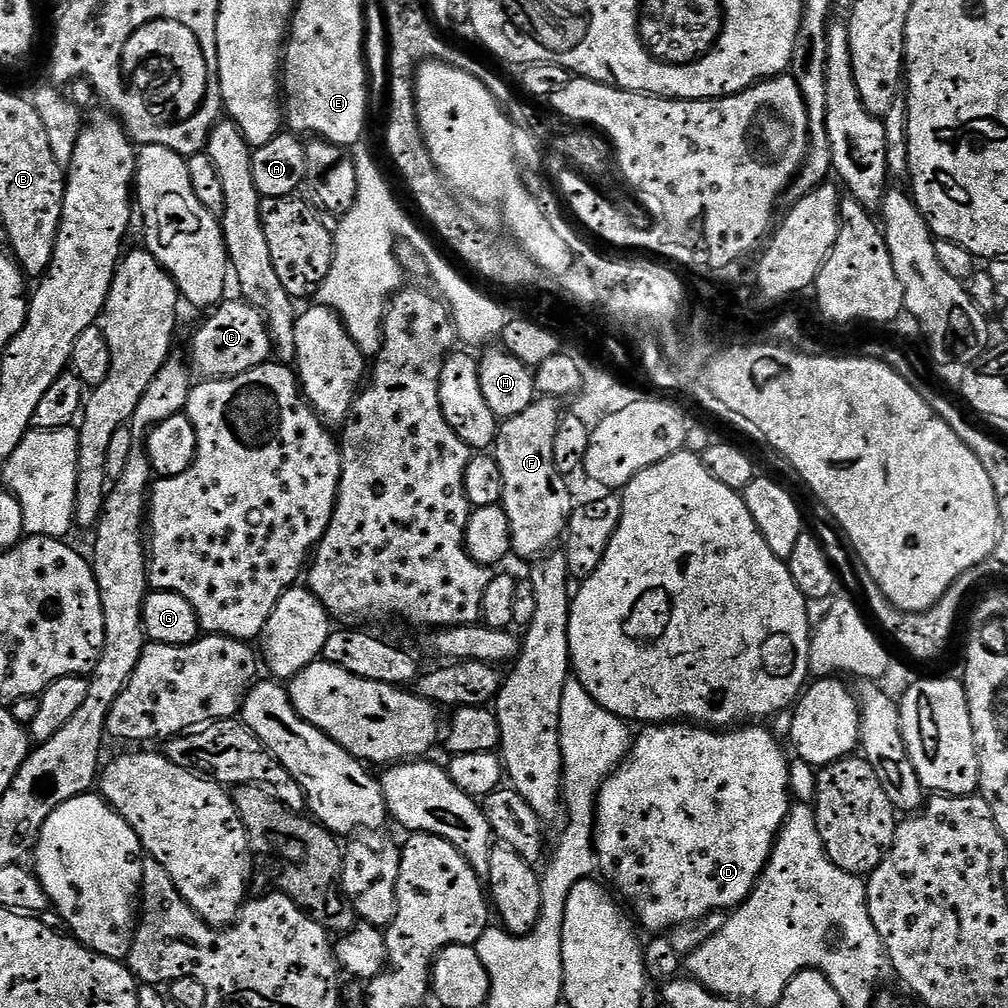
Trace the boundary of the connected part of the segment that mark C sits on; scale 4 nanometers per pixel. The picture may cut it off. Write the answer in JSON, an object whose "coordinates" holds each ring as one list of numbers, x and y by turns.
{"coordinates":[[243,298,225,299,215,310,209,311,200,329,192,336,192,360,190,364,201,377,209,380,224,380,227,376,246,374,246,370,254,370,258,366,269,363,273,359,272,335,268,332,268,323,264,315,254,306,250,306]]}

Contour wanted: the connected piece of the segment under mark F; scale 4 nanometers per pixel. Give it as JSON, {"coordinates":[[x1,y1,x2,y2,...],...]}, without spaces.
{"coordinates":[[540,396,533,404,526,406,522,414,514,414,514,418,503,421,496,434,494,455,498,467,502,469,500,504,506,510,506,518,510,518,512,552,528,560,527,562,543,557,553,546,559,545,567,533,568,520,572,517,574,499,572,500,572,492,568,489,569,481,561,476,560,471,554,466,554,434,558,434,560,425,562,415,560,404,559,399]]}

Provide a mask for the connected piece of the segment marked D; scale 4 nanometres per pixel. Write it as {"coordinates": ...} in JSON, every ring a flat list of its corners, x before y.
{"coordinates":[[669,722,667,724,654,724,643,729,644,733,641,734,640,737,633,739,630,744,630,751,627,756,625,756,623,762,616,767,614,771,612,771,605,779,604,784,600,788,599,794,596,796,596,814,594,817,594,855,596,857,596,863,598,865,599,871,602,873,604,871,603,879,607,881,609,885,621,897,622,895,628,899,627,907,631,909,633,908,636,911,635,919,638,921,640,919,639,927,641,929,649,928,652,931,652,934,664,934,667,928,676,928,679,924,688,924,691,920,700,920,703,916,708,916,711,912,724,912,727,913,729,910,735,910,740,907,741,904,747,900,748,895,756,889,756,882,760,879,761,876,764,875,764,868,768,864,768,860,772,856,773,850,776,849,776,840,780,836,780,831,782,830,782,826,786,822,786,818,788,817,788,809,792,807,794,803,794,797,792,797,792,776,788,773,788,756,789,753,786,751,784,753,784,748,781,741,778,739,775,732,772,731,771,727,765,726,764,728,760,722,748,722,743,726,733,727,731,730,717,730,715,728,709,728,707,726,701,726,695,722]]}

